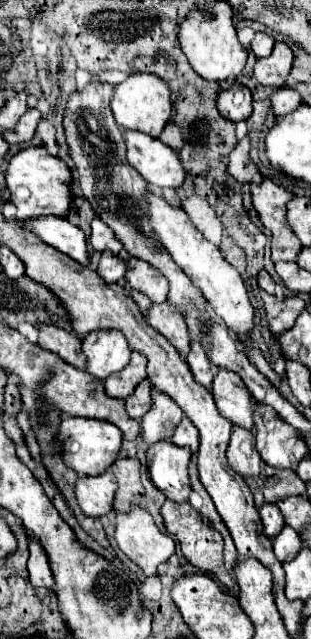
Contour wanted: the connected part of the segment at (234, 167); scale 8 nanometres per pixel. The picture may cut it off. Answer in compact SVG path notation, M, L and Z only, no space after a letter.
M245 136L243 140L239 140L239 144L235 146L235 150L229 154L229 174L241 182L241 184L259 184L263 180L259 168L255 166L255 162L249 156L251 144L249 144L249 136Z

